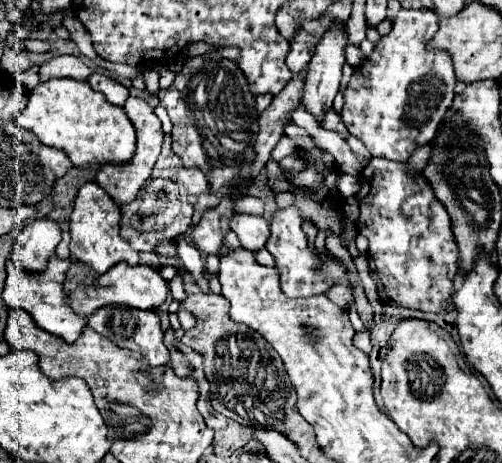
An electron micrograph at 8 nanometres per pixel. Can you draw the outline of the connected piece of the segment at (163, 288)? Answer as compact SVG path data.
M73 260L65 276L63 288L69 308L79 316L91 316L95 310L109 304L125 304L139 310L157 310L165 302L169 292L167 282L161 278L159 270L151 266L129 266L125 260L123 264L115 264L115 268L109 268L103 276L93 276L87 264L79 264L79 260Z

